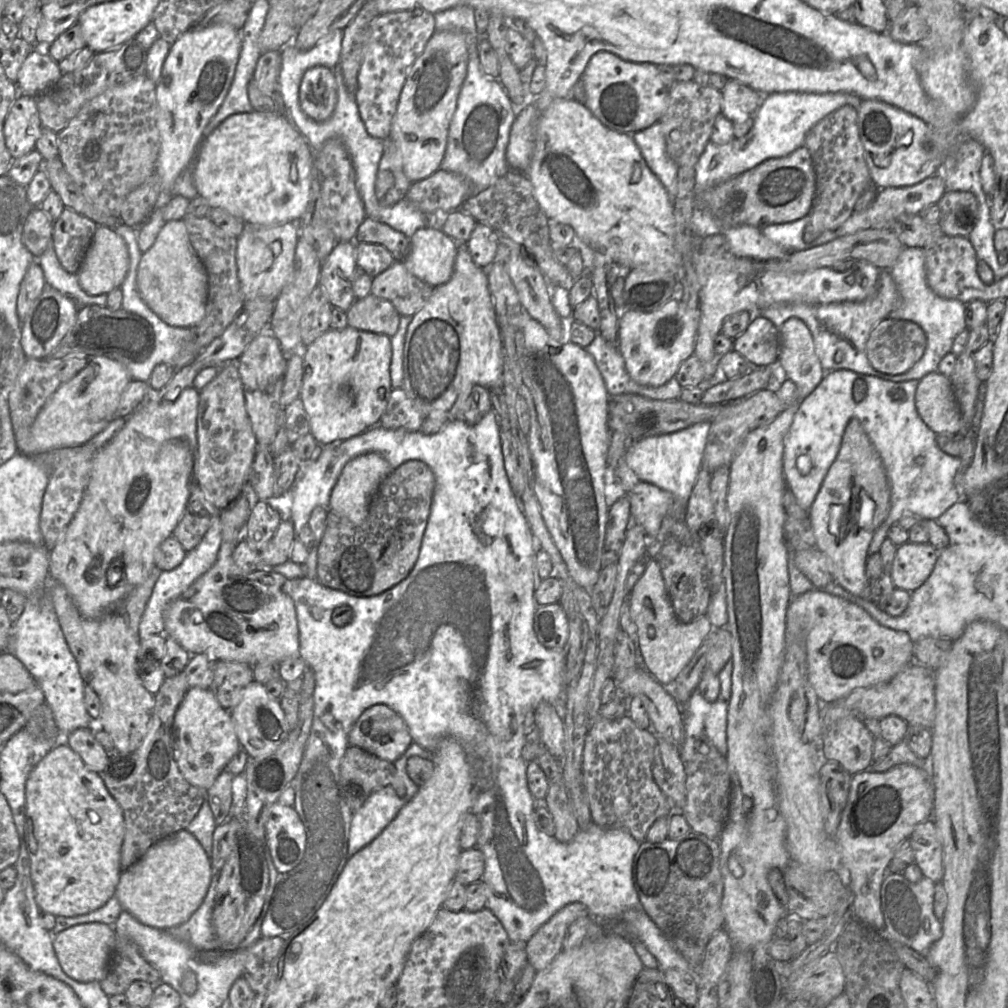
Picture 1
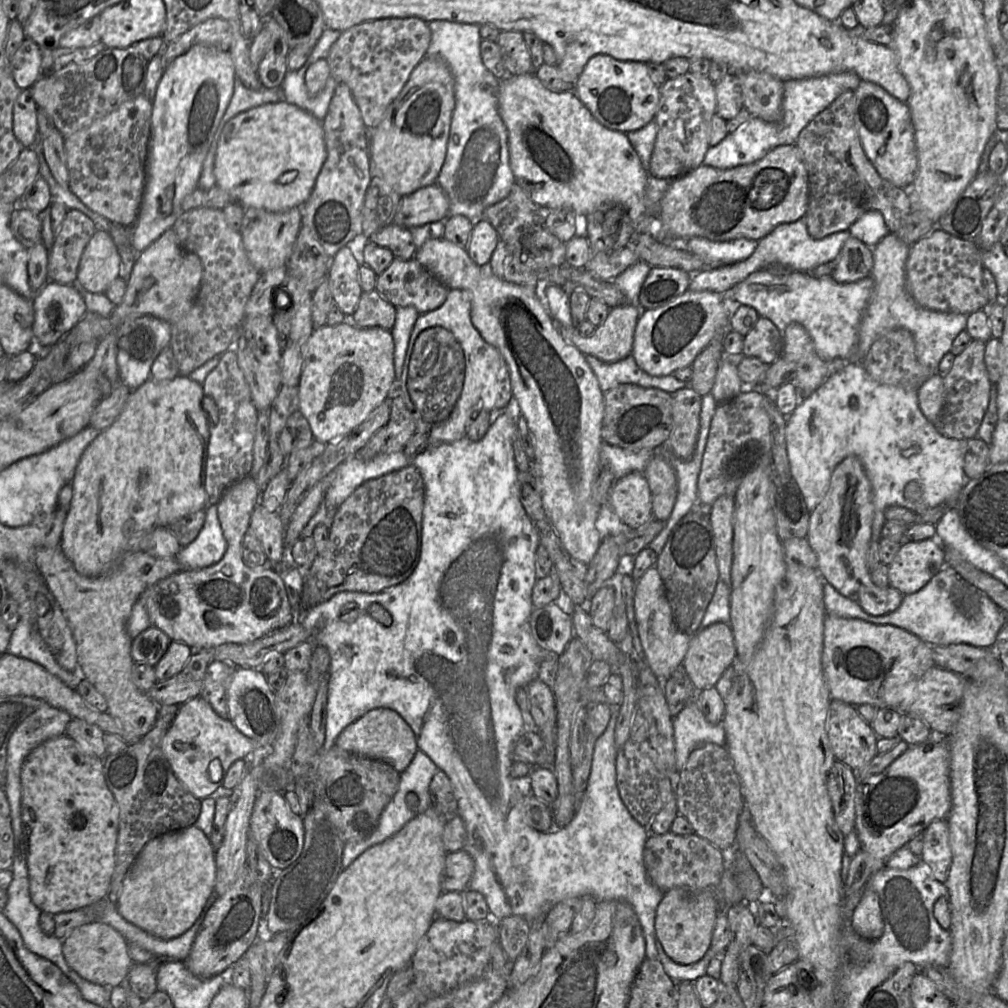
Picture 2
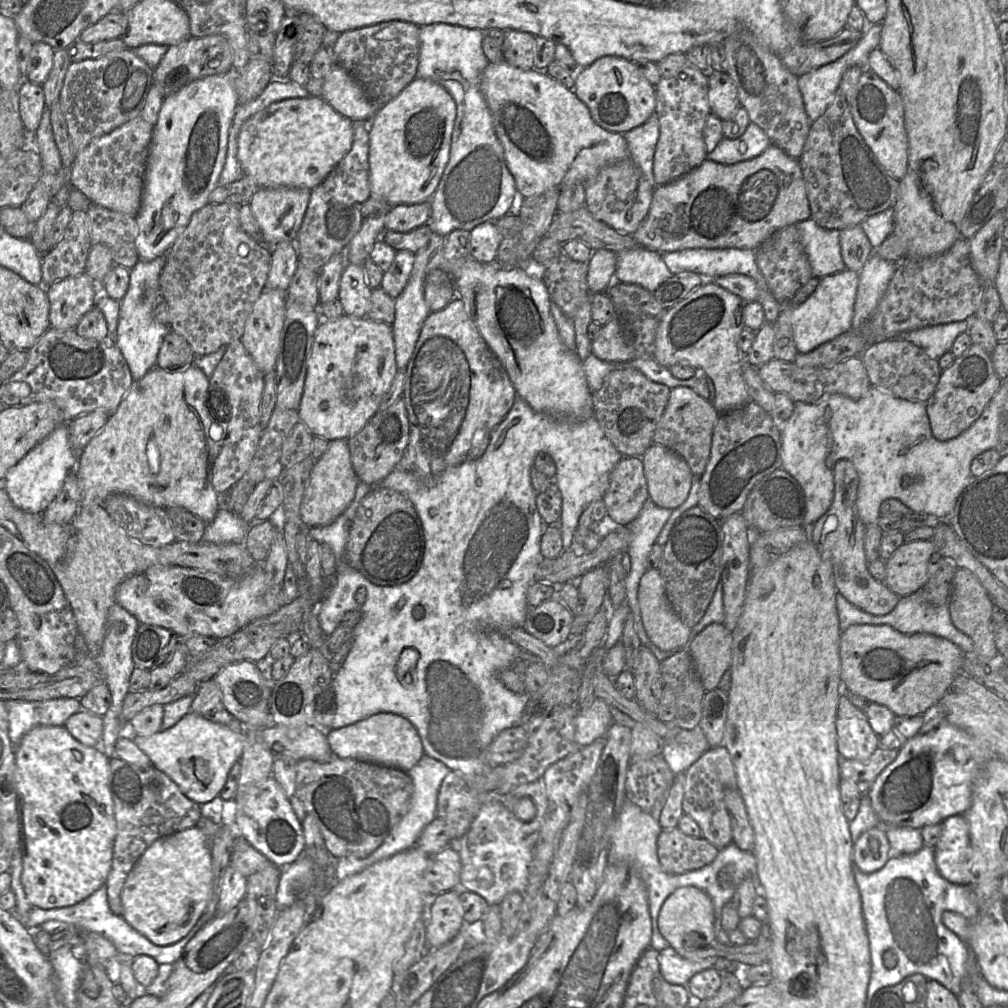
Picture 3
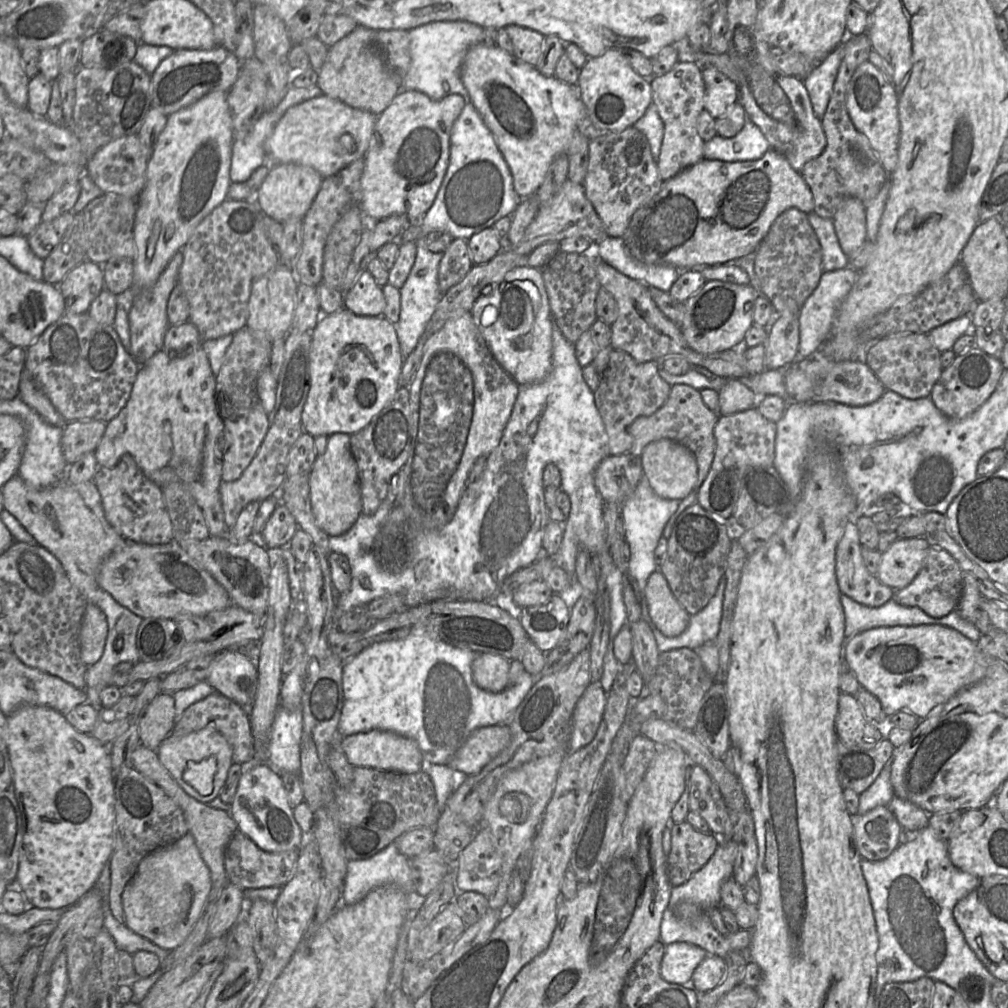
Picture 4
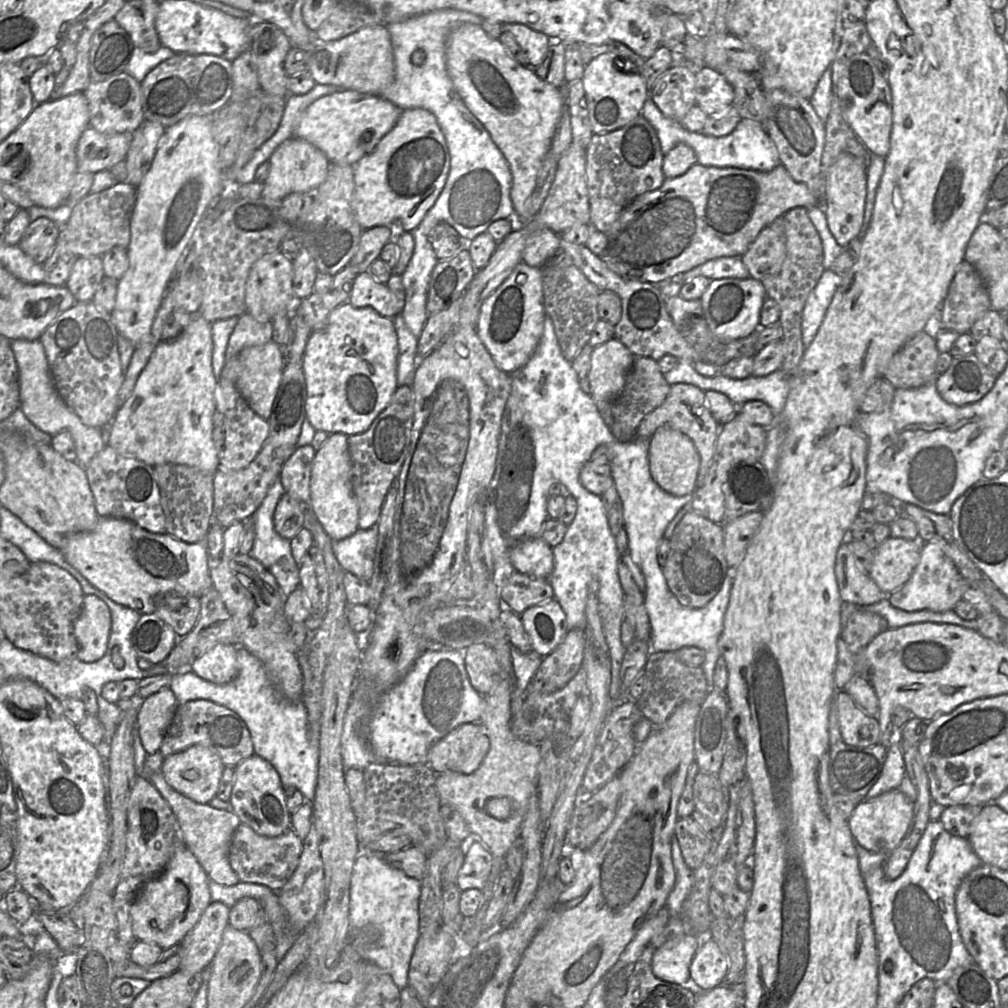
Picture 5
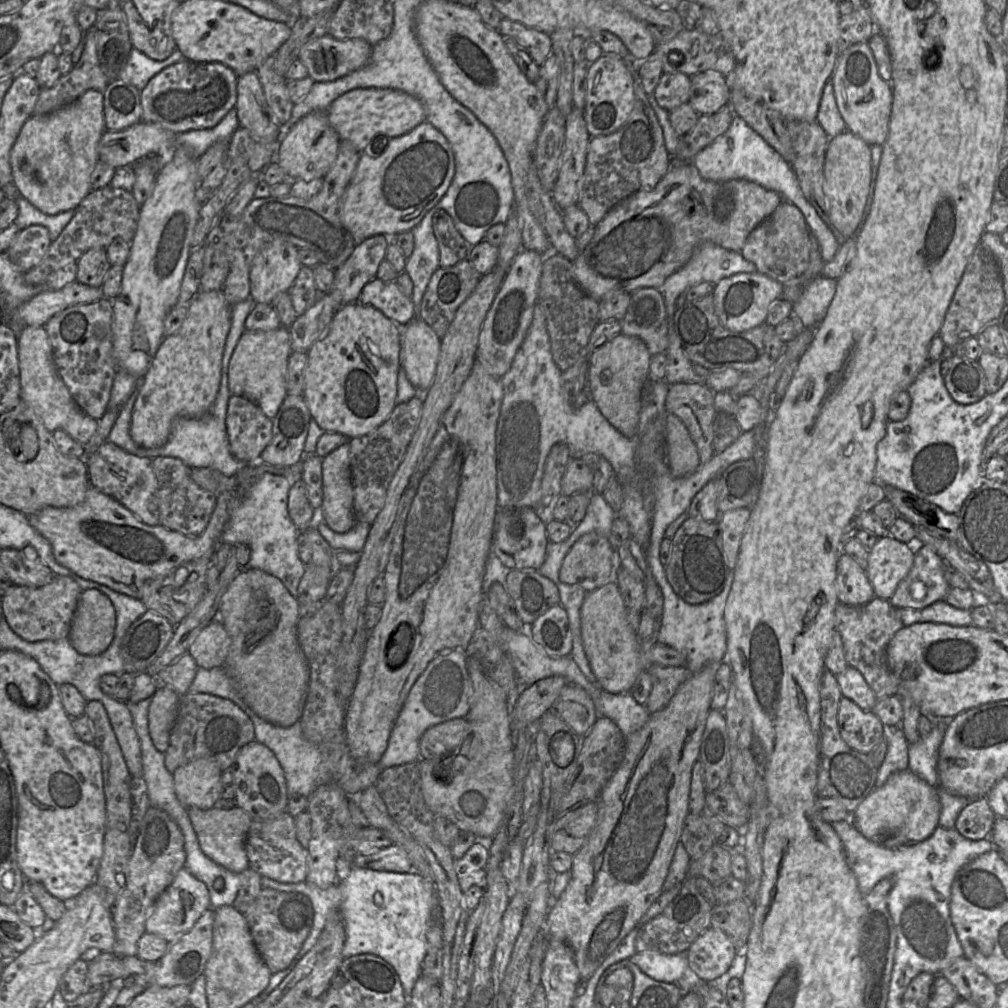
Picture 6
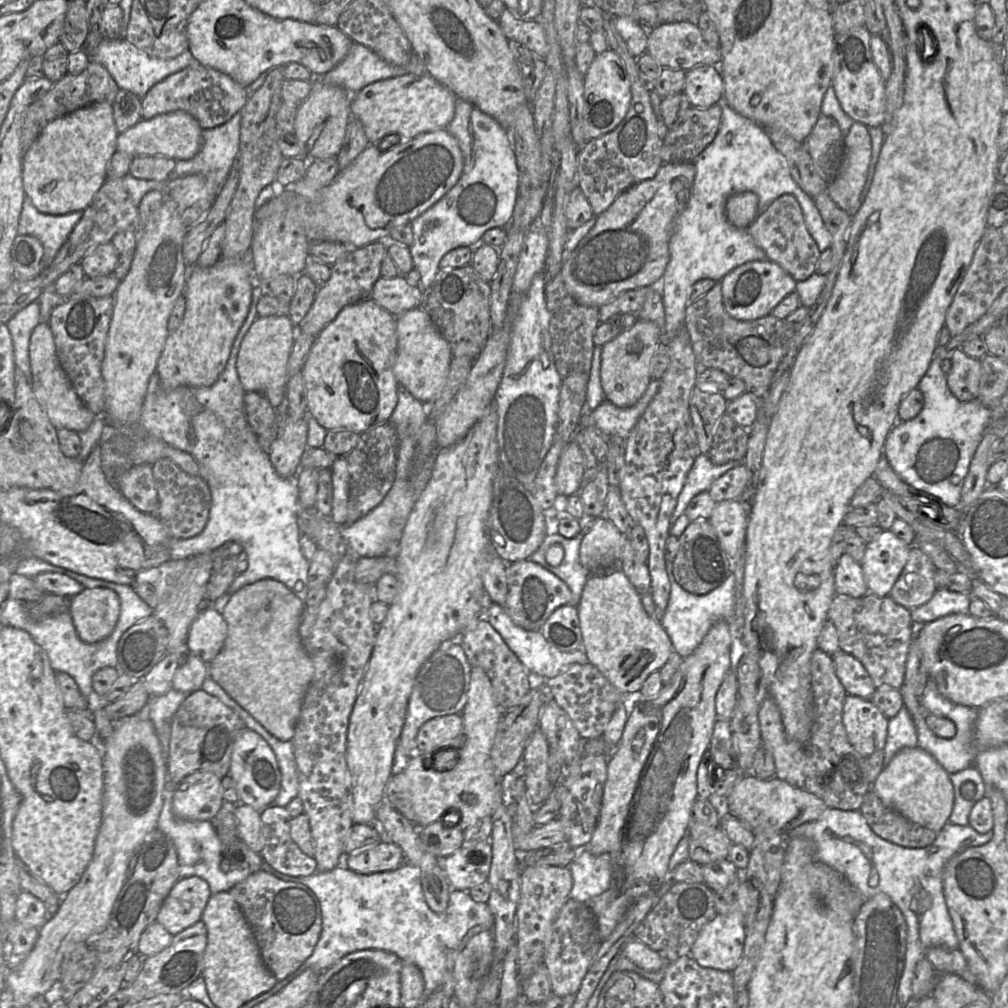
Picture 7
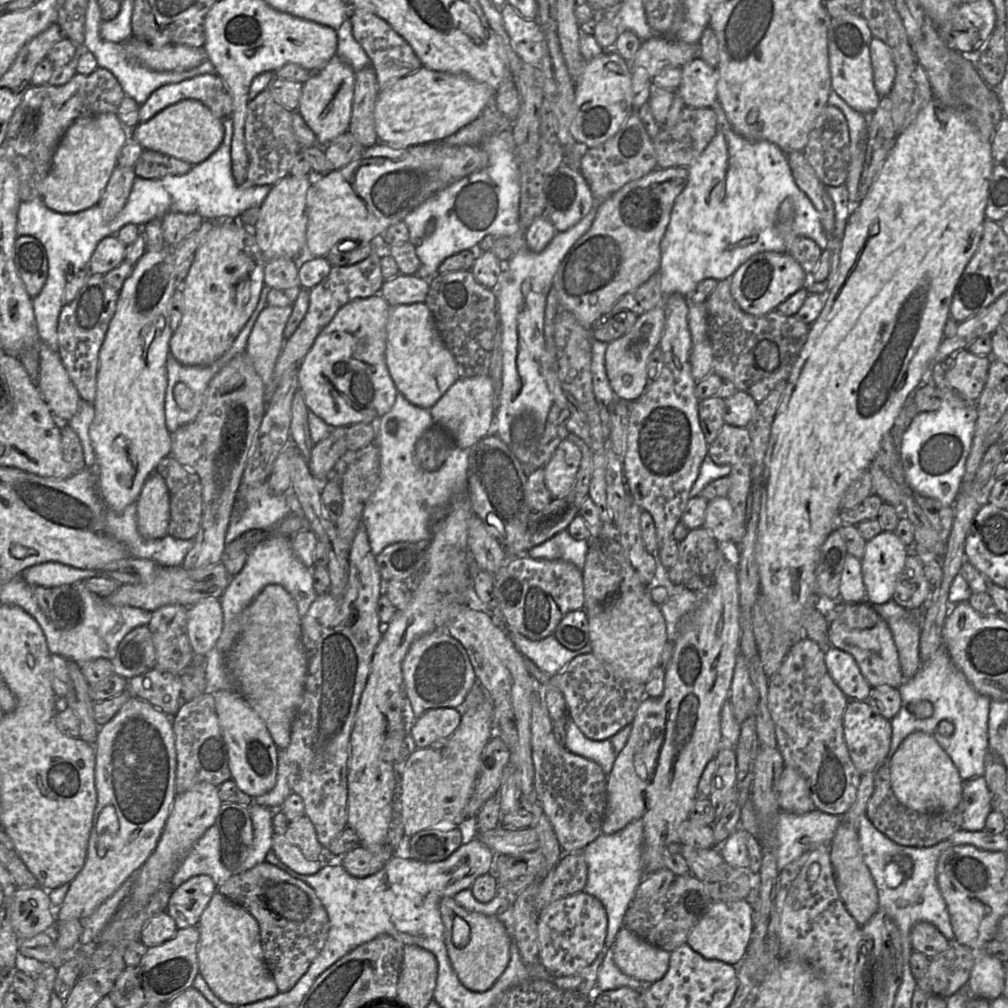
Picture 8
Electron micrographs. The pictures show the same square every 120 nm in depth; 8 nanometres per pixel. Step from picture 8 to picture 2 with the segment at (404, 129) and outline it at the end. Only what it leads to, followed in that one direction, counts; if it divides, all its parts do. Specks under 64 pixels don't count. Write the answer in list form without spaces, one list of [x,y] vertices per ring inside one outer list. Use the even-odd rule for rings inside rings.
[[[286,101],[267,103],[231,118],[220,135],[214,162],[216,186],[227,192],[232,202],[270,212],[302,207],[310,197],[327,158],[322,122],[308,111]]]

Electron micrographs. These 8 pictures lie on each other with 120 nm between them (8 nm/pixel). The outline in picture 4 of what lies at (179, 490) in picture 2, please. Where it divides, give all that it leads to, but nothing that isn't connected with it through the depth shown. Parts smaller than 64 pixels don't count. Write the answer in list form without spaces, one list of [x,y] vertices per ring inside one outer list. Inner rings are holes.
[[[201,346],[188,350],[182,356],[159,350],[139,367],[127,403],[106,423],[104,435],[93,453],[99,467],[113,467],[122,456],[129,454],[143,474],[158,486],[171,482],[183,484],[202,510],[209,535],[226,536],[228,529],[219,493],[223,452],[217,449],[218,437],[223,433],[224,425],[216,409],[215,387],[215,375]]]

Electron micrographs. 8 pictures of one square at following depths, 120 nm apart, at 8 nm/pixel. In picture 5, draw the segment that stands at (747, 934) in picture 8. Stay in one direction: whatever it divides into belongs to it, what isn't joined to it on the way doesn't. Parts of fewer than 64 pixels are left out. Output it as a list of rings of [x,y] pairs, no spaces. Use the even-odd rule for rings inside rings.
[[[706,936],[700,942],[690,965],[690,978],[702,989],[709,990],[724,984],[729,963],[718,944]]]

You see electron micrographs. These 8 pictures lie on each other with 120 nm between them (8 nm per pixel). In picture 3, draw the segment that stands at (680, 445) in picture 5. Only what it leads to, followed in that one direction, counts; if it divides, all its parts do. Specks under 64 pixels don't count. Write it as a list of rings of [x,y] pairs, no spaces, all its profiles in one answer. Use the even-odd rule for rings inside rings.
[[[652,444],[642,455],[650,500],[659,507],[674,510],[687,498],[692,472],[675,452]]]

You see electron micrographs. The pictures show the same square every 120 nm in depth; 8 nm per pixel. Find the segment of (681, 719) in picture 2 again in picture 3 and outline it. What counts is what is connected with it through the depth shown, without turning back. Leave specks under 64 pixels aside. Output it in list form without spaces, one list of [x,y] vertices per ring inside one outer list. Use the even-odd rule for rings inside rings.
[[[698,725],[692,730],[677,728],[673,740],[663,745],[661,755],[677,776],[686,772],[709,749],[711,745]]]

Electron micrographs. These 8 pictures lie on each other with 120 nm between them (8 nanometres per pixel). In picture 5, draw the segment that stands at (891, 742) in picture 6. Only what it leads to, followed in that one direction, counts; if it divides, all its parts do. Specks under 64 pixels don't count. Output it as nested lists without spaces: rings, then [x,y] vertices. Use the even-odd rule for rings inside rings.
[[[897,739],[889,745],[881,775],[868,791],[864,800],[870,800],[885,792],[899,788],[906,776],[906,766],[901,741]]]

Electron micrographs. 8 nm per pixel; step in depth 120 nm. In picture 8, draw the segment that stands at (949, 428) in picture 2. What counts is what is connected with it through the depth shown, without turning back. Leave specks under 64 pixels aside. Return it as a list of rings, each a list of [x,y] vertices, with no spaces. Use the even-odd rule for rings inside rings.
[[[961,349],[953,367],[945,373],[947,384],[963,399],[976,402],[985,386],[992,356],[973,354]]]

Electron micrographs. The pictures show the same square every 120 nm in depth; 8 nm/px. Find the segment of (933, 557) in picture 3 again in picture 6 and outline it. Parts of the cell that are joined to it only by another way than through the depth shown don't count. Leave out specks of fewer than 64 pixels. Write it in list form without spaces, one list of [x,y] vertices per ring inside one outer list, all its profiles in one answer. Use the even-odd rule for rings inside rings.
[[[890,535],[880,537],[869,550],[866,575],[875,597],[889,600],[914,563],[915,552]]]

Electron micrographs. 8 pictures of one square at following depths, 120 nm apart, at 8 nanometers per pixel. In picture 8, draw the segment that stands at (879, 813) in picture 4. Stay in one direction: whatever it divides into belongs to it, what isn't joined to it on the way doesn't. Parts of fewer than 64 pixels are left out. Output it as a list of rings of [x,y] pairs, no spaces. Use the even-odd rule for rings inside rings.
[[[922,731],[909,734],[898,747],[890,760],[890,780],[899,802],[921,813],[952,811],[962,799],[962,778],[958,769],[933,734]]]

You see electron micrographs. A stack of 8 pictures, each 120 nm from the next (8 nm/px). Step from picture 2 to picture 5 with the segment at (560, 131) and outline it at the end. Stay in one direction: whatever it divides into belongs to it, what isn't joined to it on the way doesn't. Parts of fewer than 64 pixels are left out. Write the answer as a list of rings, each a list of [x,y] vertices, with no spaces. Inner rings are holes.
[[[466,23],[451,32],[446,45],[446,64],[457,93],[489,132],[510,167],[514,221],[519,225],[532,220],[527,200],[566,108],[566,89],[564,92],[562,87],[542,80],[533,68],[517,62],[498,39],[488,36],[477,24]]]

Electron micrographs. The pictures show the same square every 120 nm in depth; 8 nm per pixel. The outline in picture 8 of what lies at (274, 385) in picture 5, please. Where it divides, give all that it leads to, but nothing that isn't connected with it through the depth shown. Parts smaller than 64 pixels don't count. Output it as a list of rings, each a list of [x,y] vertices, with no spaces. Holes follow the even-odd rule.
[[[266,306],[257,317],[245,353],[265,387],[273,381],[276,360],[285,342],[283,332],[292,306]]]

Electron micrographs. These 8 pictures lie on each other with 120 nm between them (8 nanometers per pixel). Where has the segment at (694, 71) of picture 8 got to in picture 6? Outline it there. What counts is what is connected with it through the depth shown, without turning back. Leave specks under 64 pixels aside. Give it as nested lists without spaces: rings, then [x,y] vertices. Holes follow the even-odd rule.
[[[707,70],[691,77],[689,104],[699,115],[730,107],[730,87],[725,75]]]

